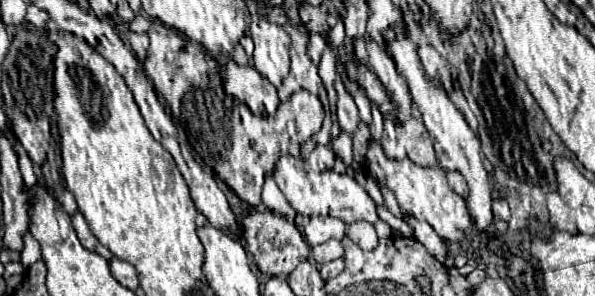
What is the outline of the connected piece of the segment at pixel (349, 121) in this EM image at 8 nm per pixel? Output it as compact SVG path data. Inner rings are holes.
M337 65L337 83L335 83L335 89L337 89L337 95L339 95L339 101L337 101L337 117L339 117L339 125L343 131L347 131L349 135L353 135L353 131L357 129L359 125L359 111L357 111L357 105L353 101L353 97L345 91L345 77L339 77L339 65Z

